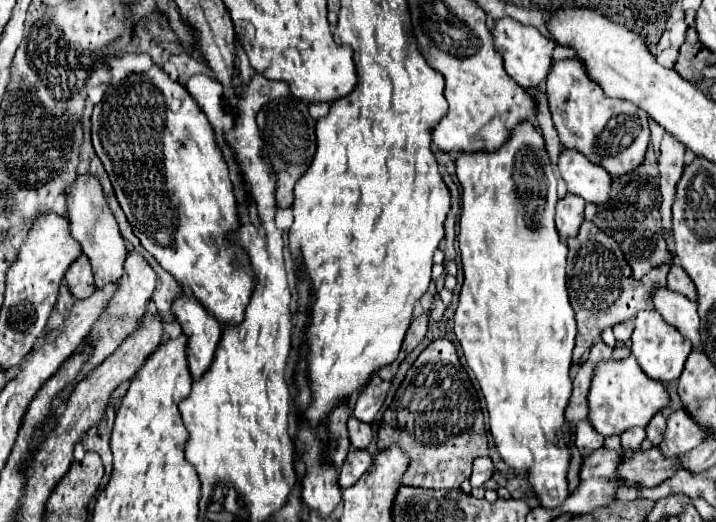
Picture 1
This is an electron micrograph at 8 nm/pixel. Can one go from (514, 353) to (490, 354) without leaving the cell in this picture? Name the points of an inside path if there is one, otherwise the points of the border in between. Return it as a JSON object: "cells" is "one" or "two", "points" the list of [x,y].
{"cells":"one","points":[[502,351]]}

